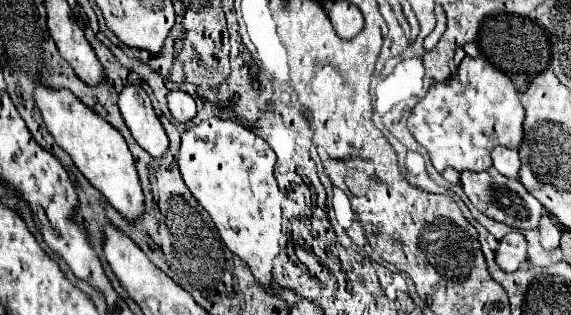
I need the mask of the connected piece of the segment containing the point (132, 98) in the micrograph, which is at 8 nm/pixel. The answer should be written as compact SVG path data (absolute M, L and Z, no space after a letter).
M127 85L119 95L119 109L135 141L155 159L169 151L169 139L159 117L153 111L151 99L137 85Z

